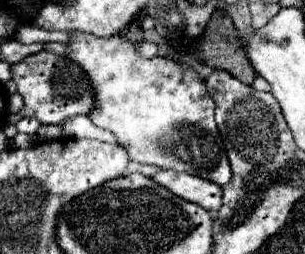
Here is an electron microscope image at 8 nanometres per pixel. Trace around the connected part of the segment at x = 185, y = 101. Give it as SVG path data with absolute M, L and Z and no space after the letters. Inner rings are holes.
M73 32L67 58L79 62L79 66L89 74L89 80L97 92L95 108L91 112L93 124L113 132L119 144L129 152L131 160L141 164L155 164L163 170L187 172L191 176L211 180L221 188L231 182L229 160L213 120L213 100L207 92L207 86L193 70L167 58L141 58L135 54L135 42L129 42L117 34L109 38L97 38L85 32Z

